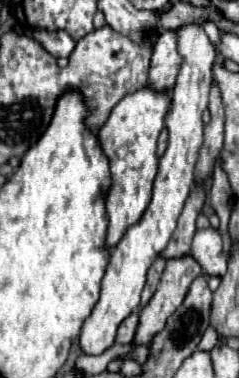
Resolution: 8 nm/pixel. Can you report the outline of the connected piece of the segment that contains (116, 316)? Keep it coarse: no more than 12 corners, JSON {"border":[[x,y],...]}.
{"border":[[177,32],[181,68],[153,198],[111,250],[81,350],[101,354],[139,308],[193,188],[215,48]]}

